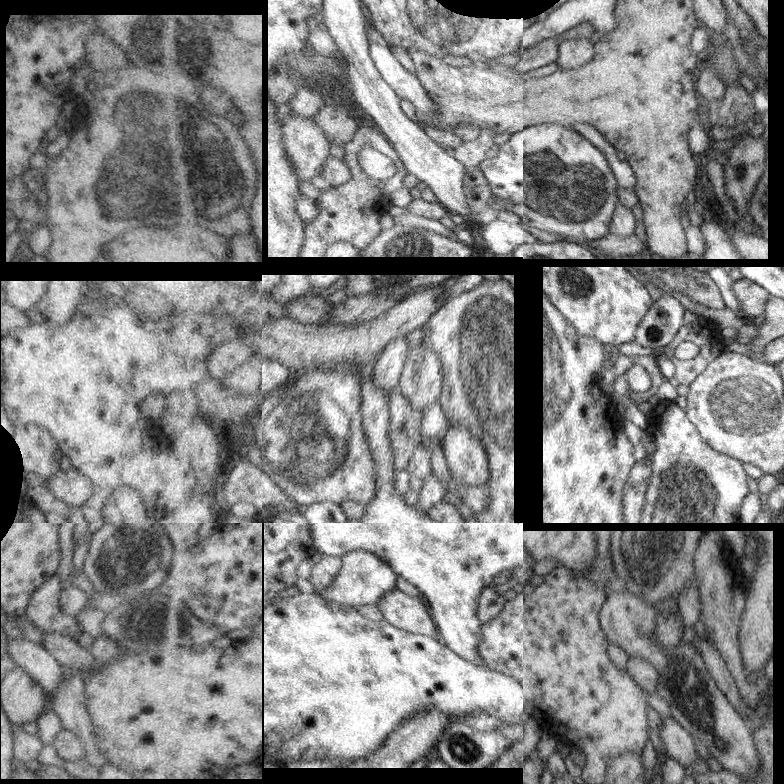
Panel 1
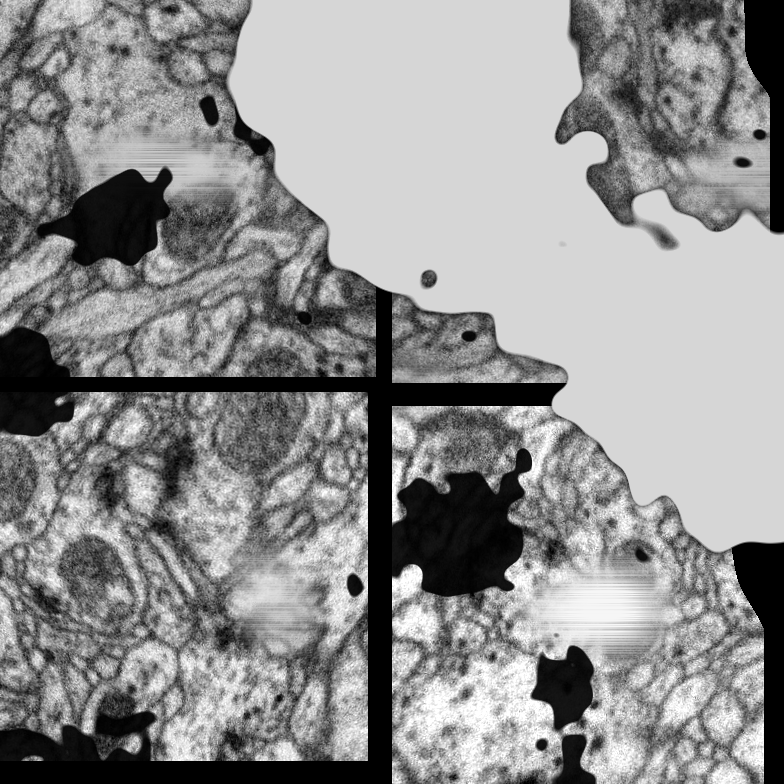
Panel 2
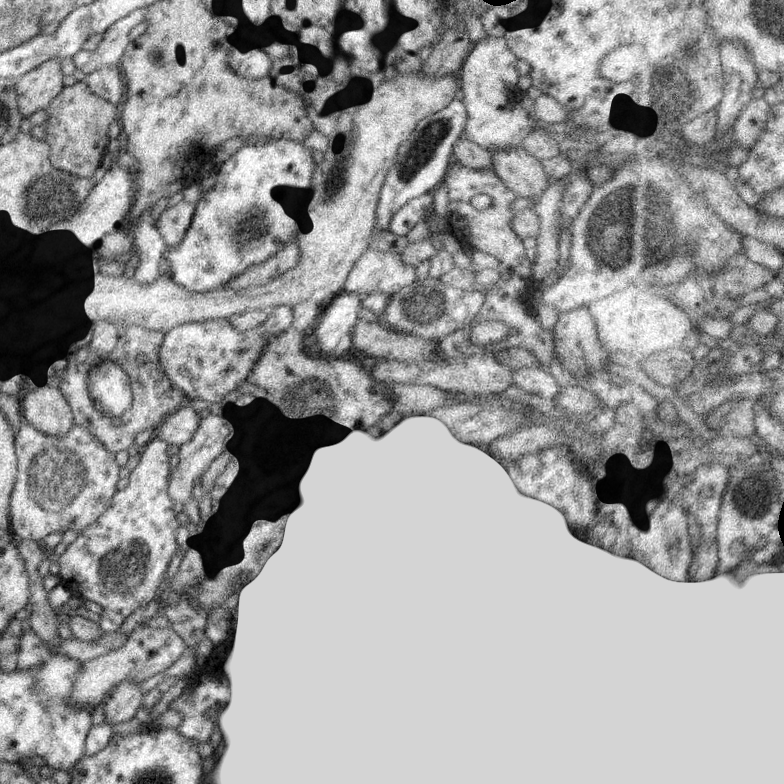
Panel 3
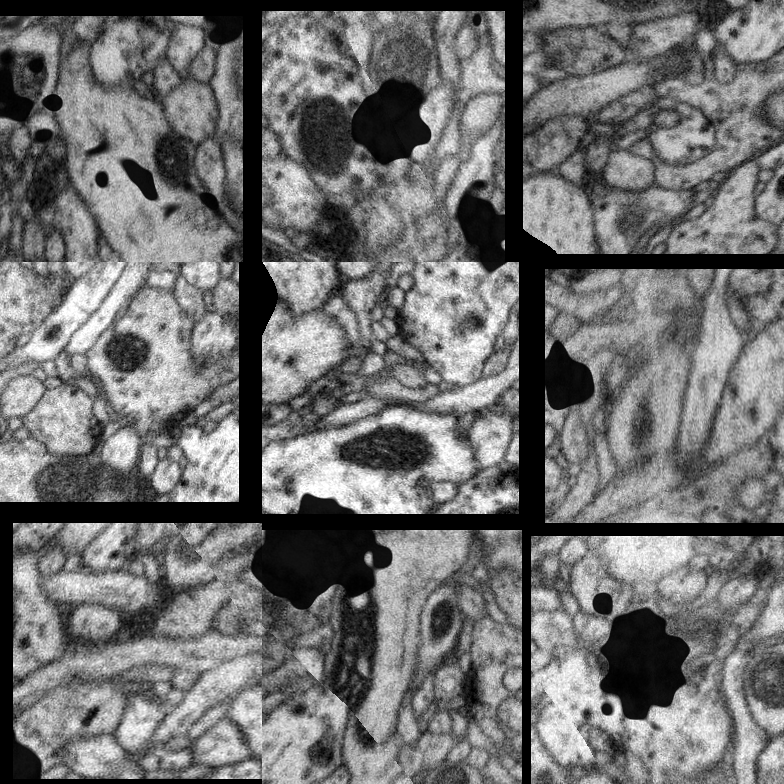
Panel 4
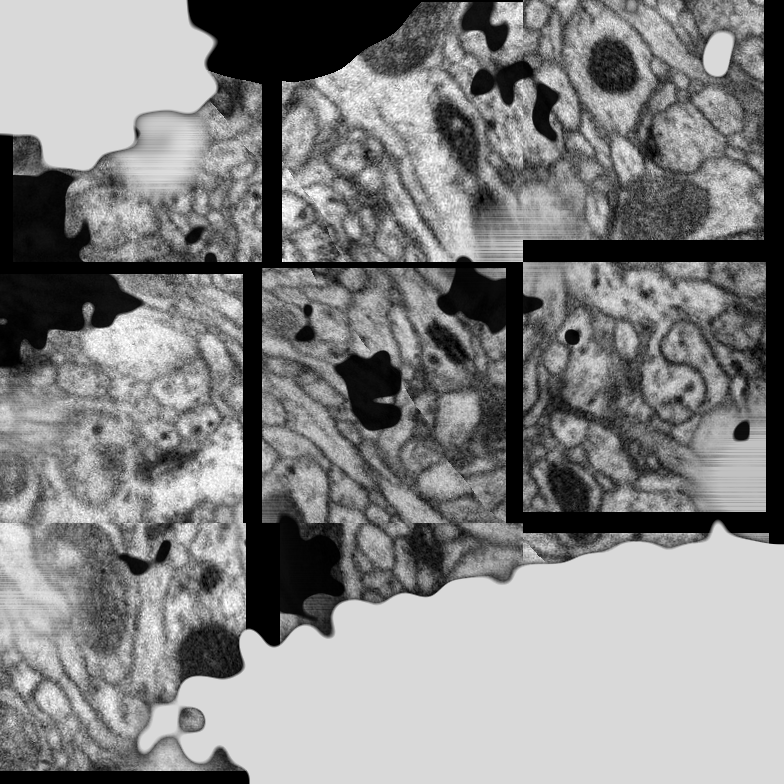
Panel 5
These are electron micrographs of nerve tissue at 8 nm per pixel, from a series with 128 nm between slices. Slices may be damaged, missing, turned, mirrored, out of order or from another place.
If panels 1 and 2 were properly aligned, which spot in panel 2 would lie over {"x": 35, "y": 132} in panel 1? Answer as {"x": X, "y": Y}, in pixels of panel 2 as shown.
{"x": 680, "y": 128}

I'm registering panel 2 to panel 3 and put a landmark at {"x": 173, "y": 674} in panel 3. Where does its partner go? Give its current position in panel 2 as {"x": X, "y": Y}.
{"x": 176, "y": 694}

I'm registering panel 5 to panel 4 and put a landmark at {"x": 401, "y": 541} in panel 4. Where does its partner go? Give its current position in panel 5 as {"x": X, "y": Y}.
{"x": 396, "y": 85}

